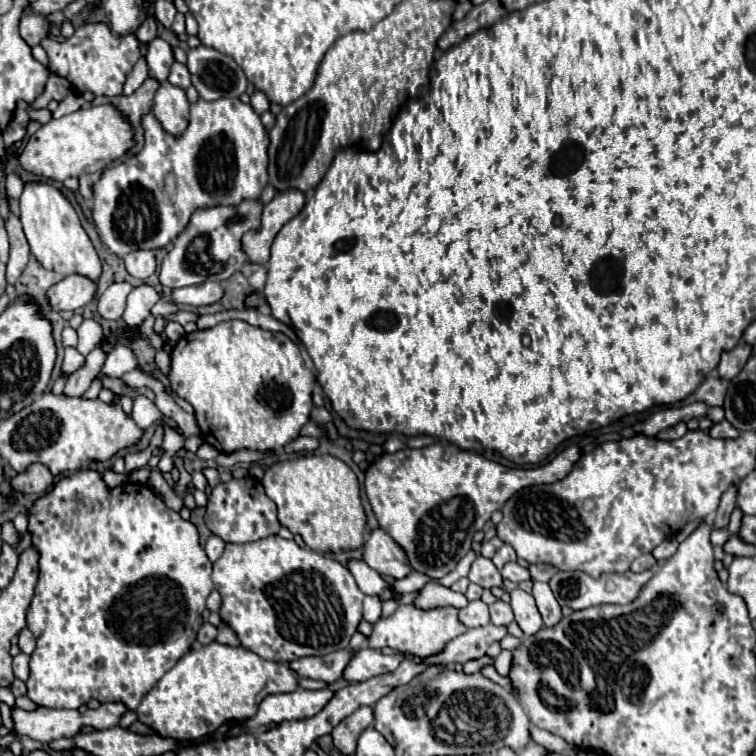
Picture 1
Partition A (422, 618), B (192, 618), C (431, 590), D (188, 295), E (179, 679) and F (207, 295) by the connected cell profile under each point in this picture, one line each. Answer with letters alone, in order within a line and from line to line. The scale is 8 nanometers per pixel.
A
B
C
D F
E

